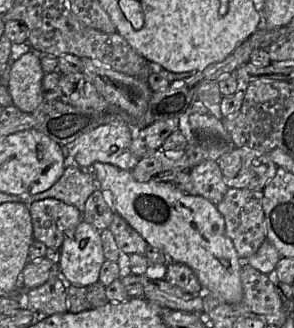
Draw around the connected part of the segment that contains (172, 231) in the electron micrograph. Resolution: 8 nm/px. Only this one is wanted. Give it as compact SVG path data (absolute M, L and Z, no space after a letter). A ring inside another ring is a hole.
M97 162L91 166L90 172L108 204L113 205L113 211L135 229L150 246L164 251L169 260L185 264L194 270L204 292L212 293L227 303L235 304L242 301L241 269L243 264L248 264L248 261L241 260L232 240L226 235L224 217L218 211L216 204L204 197L182 192L169 182L138 182L131 171L115 165Z

